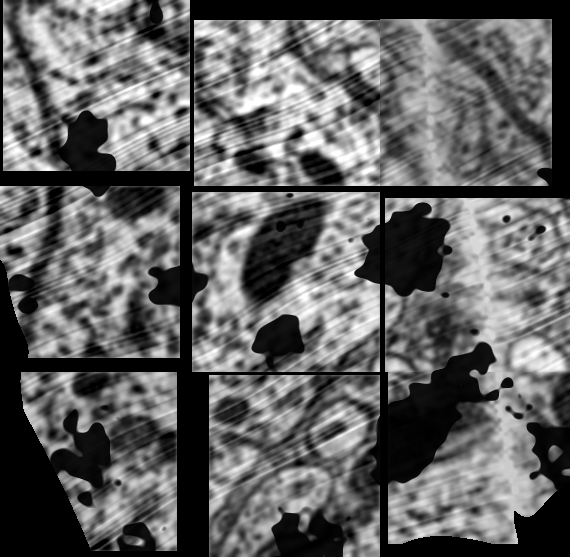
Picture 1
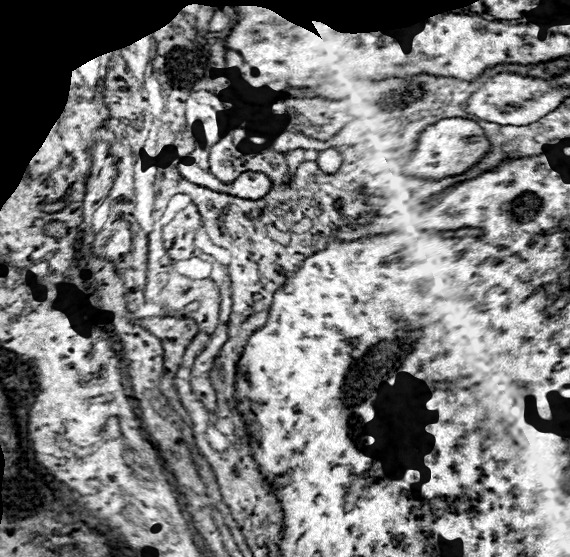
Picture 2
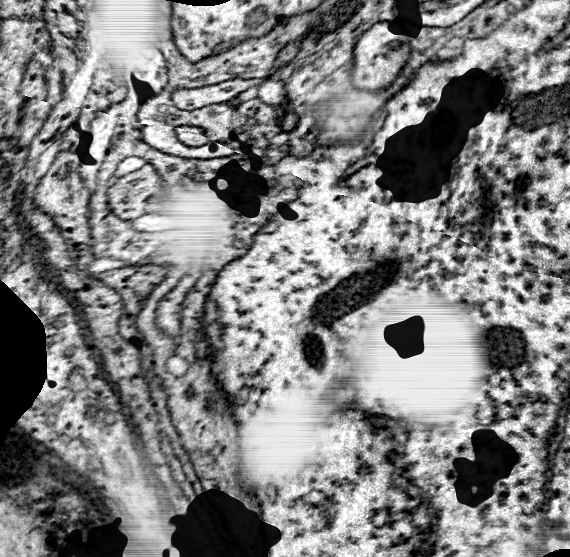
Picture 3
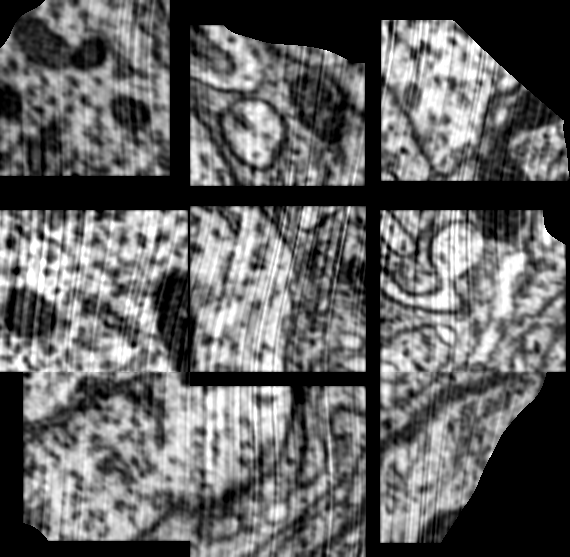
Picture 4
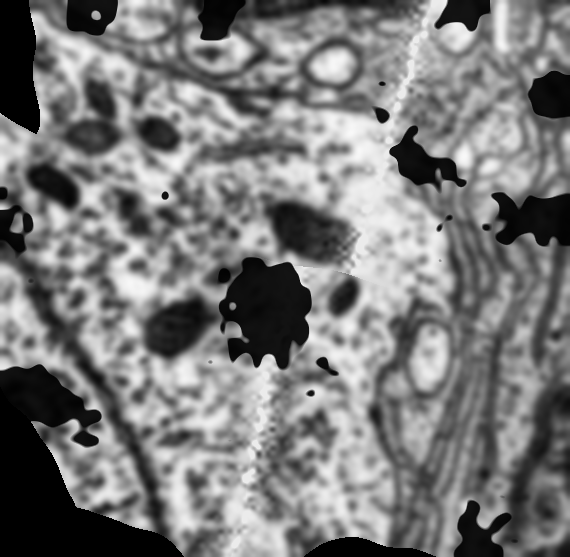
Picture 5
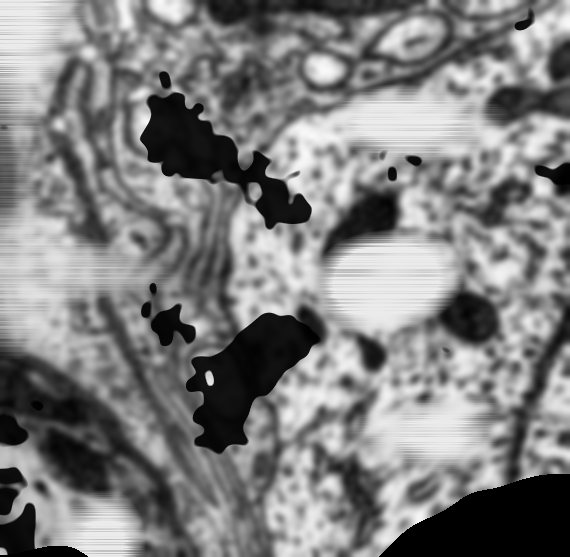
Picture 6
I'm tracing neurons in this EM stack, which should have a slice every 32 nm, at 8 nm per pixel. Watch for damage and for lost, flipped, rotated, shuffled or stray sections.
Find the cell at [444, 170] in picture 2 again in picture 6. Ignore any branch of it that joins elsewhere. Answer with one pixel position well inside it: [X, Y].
[414, 38]

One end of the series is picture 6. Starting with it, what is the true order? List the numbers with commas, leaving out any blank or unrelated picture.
6, 5, 1, 4, 3, 2

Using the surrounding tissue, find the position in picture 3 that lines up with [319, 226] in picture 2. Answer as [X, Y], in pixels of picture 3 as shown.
[271, 152]

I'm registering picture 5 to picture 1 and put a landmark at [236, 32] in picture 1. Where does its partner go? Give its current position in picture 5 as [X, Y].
[340, 464]

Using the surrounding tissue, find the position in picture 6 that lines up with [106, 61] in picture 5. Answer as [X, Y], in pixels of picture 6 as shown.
[545, 29]

